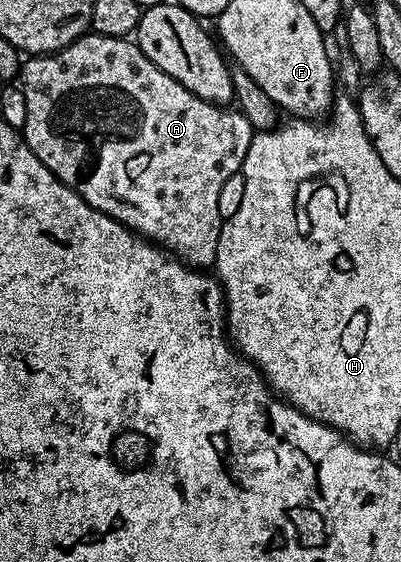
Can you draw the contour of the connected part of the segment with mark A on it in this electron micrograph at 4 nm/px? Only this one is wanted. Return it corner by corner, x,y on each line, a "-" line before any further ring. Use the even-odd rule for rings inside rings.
84,34
59,52
35,54
28,60
21,68
27,111
21,135
29,150
89,206
158,244
176,260
196,270
210,269
225,219
219,213
223,187
240,175
253,135
242,112
197,98
149,62
131,38

